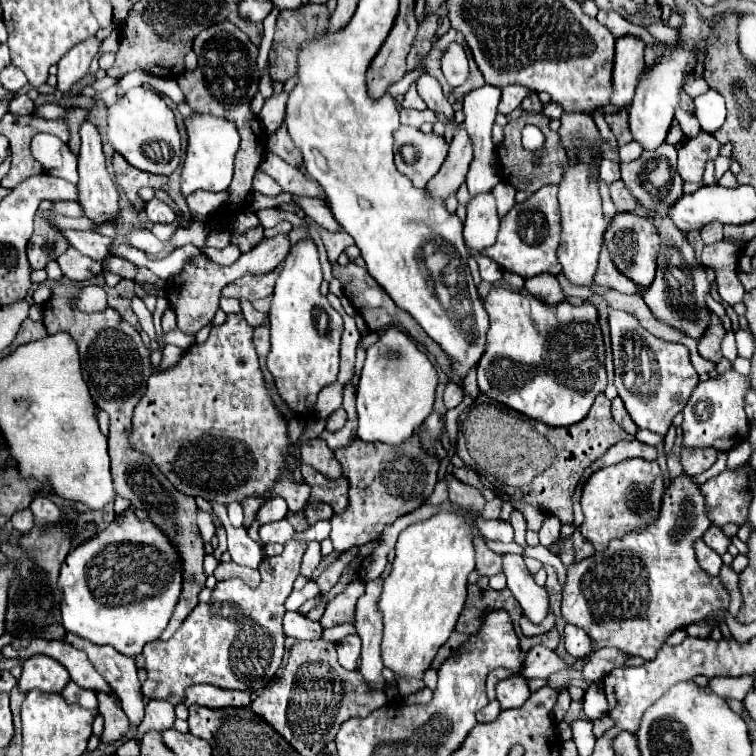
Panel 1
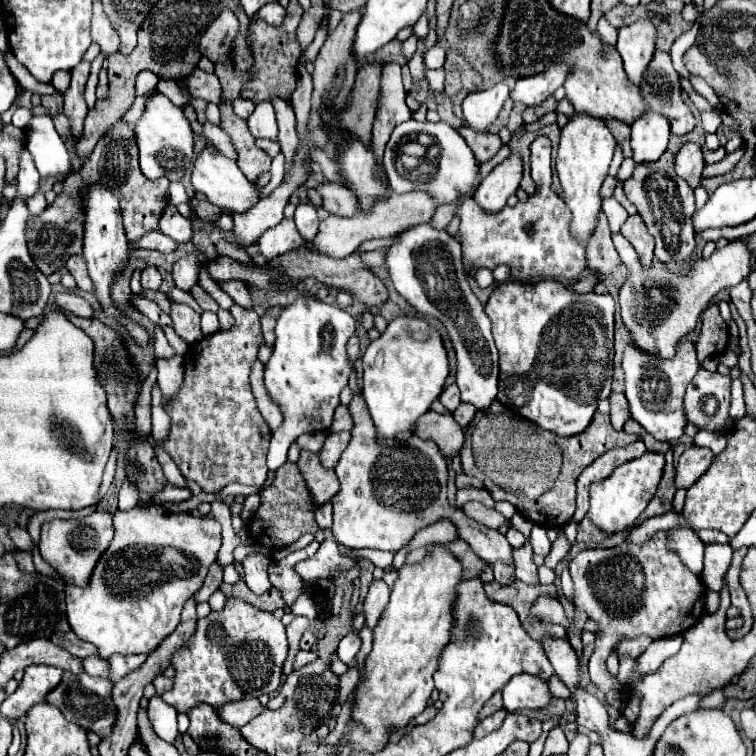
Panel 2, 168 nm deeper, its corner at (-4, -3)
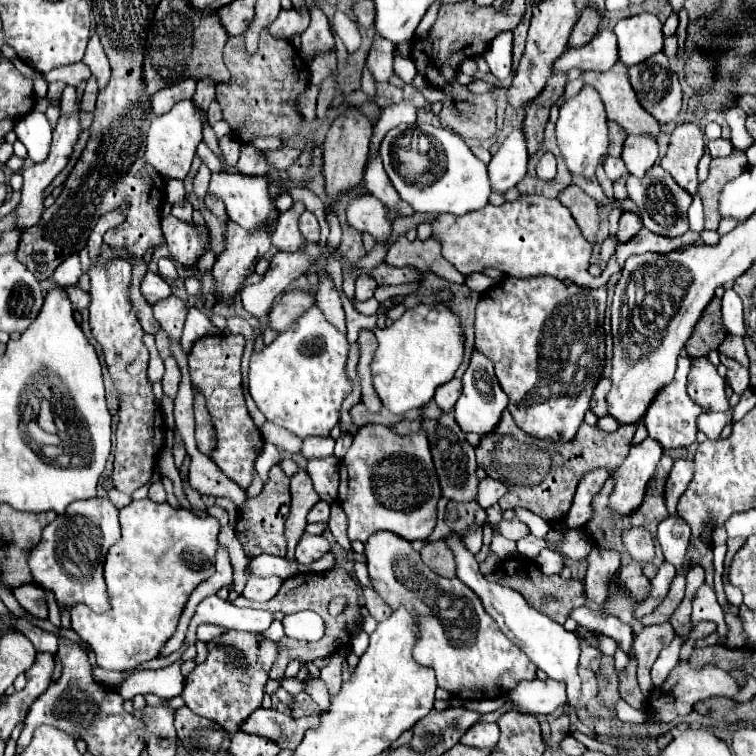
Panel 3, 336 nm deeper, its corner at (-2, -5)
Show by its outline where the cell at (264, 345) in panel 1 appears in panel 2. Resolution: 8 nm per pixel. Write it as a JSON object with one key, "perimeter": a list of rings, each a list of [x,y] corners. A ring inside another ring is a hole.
{"perimeter":[[[272,307],[262,317],[262,335],[264,335],[264,343],[268,347],[274,345],[274,325],[276,325],[276,319],[278,319],[280,311],[282,311],[282,307]]]}

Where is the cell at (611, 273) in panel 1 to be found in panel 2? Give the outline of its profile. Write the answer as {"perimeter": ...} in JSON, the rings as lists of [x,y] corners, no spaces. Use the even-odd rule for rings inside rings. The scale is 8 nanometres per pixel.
{"perimeter":[[[602,213],[602,219],[598,221],[598,231],[594,231],[594,243],[586,249],[588,269],[598,275],[610,275],[612,271],[616,271],[618,265],[622,265],[620,255],[618,255],[610,235],[612,233],[608,227],[608,219]]]}

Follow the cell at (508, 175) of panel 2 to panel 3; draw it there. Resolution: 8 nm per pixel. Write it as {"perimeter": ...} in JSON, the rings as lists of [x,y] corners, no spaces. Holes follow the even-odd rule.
{"perimeter":[[[514,129],[504,139],[492,161],[488,163],[492,189],[502,195],[508,187],[514,187],[526,175],[526,161],[528,161],[528,151],[526,151],[524,131]]]}

